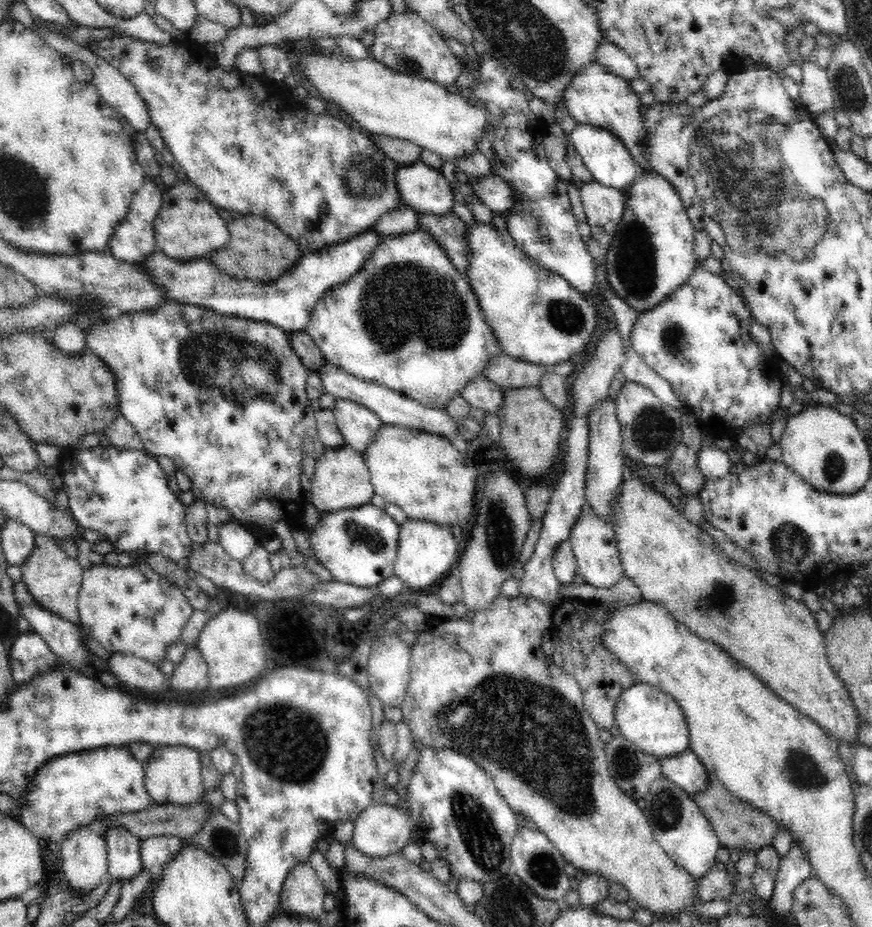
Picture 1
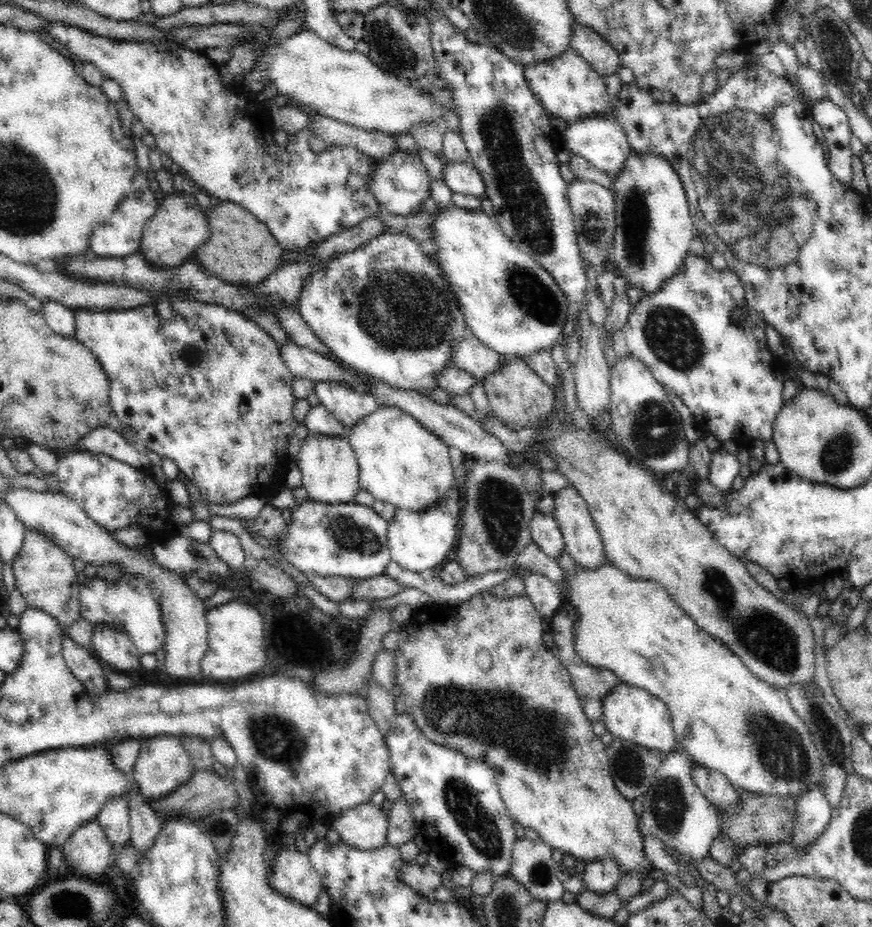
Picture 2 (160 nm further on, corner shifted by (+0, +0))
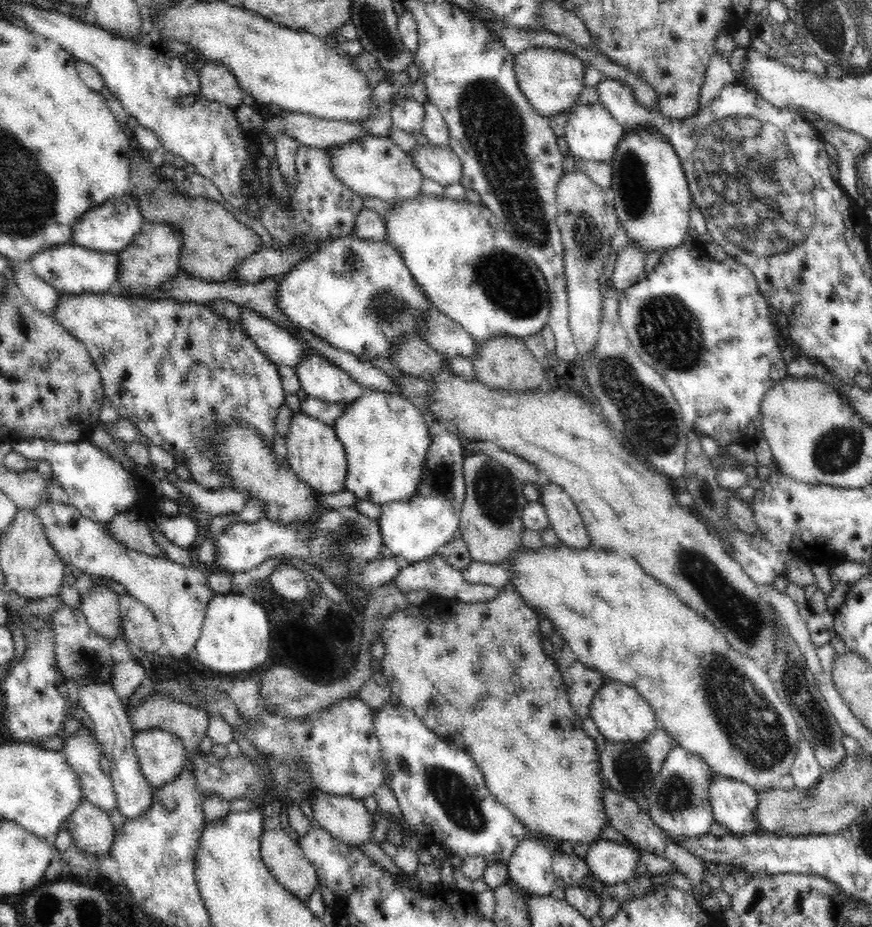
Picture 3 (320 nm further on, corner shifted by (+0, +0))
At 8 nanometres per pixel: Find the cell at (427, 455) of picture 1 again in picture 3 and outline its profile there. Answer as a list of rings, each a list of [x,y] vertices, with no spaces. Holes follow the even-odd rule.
[[[368,389],[352,406],[343,410],[336,422],[332,428],[346,450],[346,469],[349,470],[345,478],[346,491],[359,500],[380,505],[406,502],[418,494],[420,482],[427,472],[427,457],[433,440],[426,415],[414,400],[396,393]]]

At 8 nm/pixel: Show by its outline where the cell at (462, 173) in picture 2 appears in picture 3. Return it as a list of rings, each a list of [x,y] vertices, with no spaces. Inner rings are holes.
[[[417,145],[409,153],[425,178],[448,186],[462,178],[462,163],[452,149],[442,145]]]

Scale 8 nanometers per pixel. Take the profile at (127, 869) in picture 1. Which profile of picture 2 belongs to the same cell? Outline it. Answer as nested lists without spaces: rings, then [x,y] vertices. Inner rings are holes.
[[[116,798],[101,808],[97,821],[102,825],[112,852],[122,850],[123,845],[131,838],[129,825],[129,808],[126,798]]]

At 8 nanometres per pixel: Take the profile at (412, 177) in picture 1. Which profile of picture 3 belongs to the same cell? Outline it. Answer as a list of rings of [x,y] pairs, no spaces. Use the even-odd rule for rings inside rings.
[[[366,135],[361,139],[352,139],[348,144],[327,149],[332,153],[332,167],[336,177],[360,196],[381,198],[387,203],[400,204],[421,194],[420,185],[425,176],[417,167],[409,153],[388,137]]]

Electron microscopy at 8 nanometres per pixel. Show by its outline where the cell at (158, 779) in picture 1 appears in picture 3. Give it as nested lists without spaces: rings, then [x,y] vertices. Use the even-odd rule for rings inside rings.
[[[149,728],[135,732],[133,745],[143,778],[152,788],[162,788],[180,776],[186,747],[178,735]]]

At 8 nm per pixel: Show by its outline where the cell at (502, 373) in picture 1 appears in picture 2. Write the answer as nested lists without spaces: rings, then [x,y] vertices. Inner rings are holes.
[[[468,336],[466,340],[454,344],[452,355],[458,368],[482,380],[506,363],[503,355],[488,348],[474,336]]]

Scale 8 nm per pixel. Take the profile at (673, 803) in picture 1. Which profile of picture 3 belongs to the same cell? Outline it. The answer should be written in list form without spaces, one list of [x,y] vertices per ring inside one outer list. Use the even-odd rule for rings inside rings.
[[[676,746],[668,753],[646,798],[649,815],[670,838],[698,838],[709,833],[715,822],[708,792],[712,776],[706,761],[685,748]]]

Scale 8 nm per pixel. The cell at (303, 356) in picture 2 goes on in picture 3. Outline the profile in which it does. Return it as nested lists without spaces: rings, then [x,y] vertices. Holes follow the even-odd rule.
[[[239,306],[240,316],[236,320],[241,328],[257,343],[257,347],[277,365],[294,367],[302,360],[305,348],[282,323],[262,316],[254,309]]]

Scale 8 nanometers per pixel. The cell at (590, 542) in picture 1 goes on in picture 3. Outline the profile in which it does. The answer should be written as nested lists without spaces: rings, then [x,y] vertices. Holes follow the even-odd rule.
[[[544,482],[541,493],[540,503],[546,511],[550,527],[561,542],[580,551],[592,546],[581,513],[566,494],[566,490],[556,484]]]

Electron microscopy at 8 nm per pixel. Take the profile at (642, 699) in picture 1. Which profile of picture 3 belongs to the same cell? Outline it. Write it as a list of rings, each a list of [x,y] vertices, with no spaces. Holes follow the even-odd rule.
[[[607,680],[593,698],[593,702],[590,703],[589,718],[596,723],[599,734],[610,742],[646,740],[656,731],[659,724],[657,714],[654,713],[649,701],[641,697],[634,687],[612,680]]]

